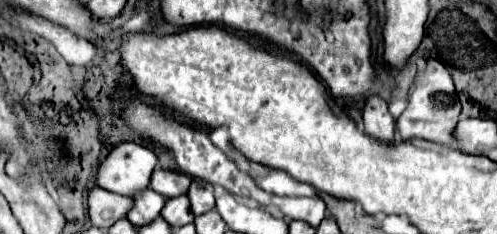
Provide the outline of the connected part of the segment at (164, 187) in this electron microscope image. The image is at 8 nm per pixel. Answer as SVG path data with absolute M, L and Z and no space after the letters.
M157 168L151 176L151 188L165 198L187 194L189 184L191 184L191 178L181 172L169 172L169 170Z

